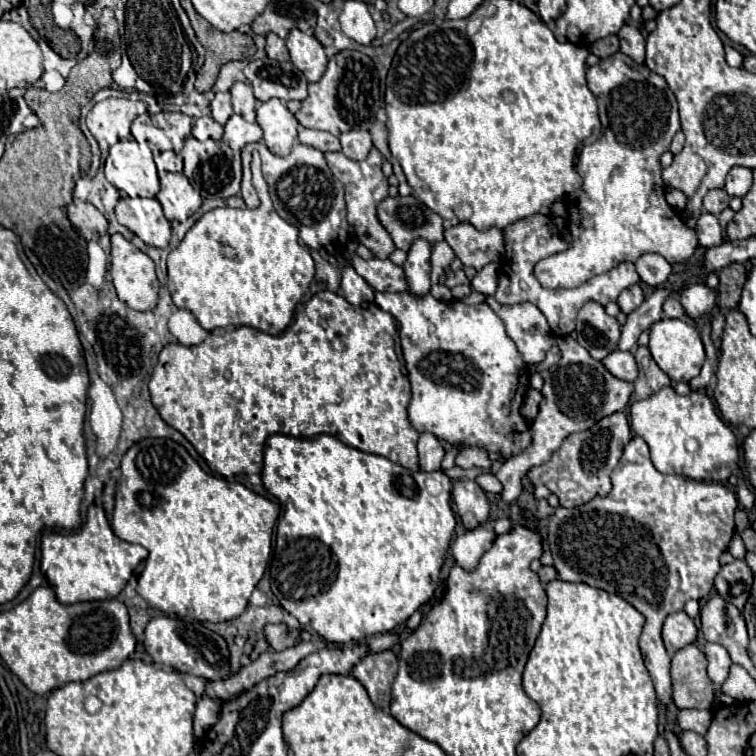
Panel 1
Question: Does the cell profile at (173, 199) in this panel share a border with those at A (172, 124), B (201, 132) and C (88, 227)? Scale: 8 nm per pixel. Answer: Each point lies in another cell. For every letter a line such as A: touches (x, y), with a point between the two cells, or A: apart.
A: apart
B: apart
C: apart

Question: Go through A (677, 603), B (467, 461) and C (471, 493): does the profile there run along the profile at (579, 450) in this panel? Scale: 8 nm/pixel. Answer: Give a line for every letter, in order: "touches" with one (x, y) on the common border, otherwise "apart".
A: touches (610, 479)
B: apart
C: apart

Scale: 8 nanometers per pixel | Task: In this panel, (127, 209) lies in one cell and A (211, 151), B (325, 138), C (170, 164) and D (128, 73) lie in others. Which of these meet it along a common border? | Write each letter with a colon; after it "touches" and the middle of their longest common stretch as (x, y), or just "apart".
A: apart
B: apart
C: apart
D: apart

